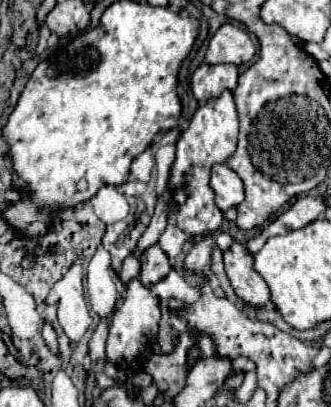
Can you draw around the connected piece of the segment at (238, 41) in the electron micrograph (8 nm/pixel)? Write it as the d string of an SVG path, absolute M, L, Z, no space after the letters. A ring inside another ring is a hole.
M226 22L210 38L208 50L206 50L206 62L208 64L232 62L236 66L242 66L250 62L254 54L256 54L256 48L248 32L236 24Z

